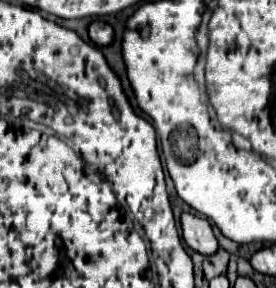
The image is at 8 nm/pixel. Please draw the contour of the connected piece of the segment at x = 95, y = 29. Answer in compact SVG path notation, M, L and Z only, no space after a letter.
M95 20L89 24L89 38L99 46L107 46L113 40L113 28L107 22Z

